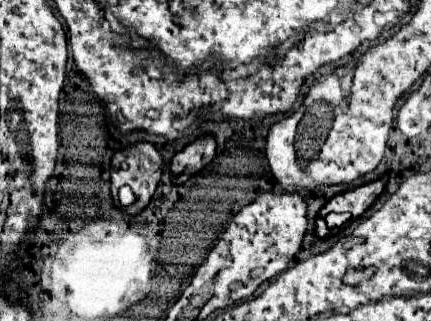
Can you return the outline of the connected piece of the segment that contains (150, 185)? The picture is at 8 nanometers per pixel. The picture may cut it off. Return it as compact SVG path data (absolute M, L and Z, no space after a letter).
M144 142L116 152L112 158L112 174L110 174L110 192L114 206L120 208L118 188L128 184L136 200L132 206L120 210L130 216L140 214L154 196L160 176L162 176L162 156L152 144Z

